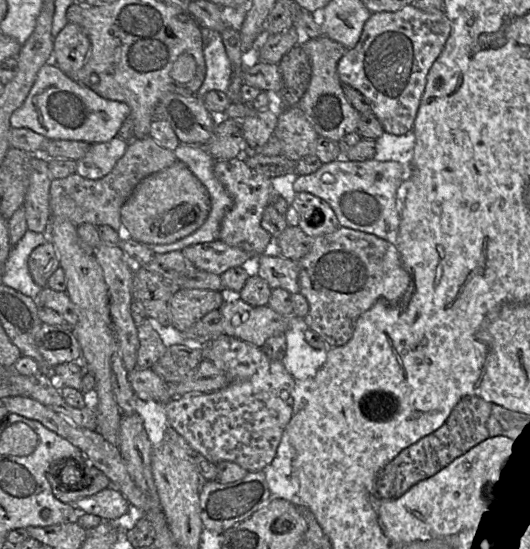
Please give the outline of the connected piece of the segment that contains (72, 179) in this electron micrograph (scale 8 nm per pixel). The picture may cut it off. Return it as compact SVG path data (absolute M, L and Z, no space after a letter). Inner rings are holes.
M150 135L129 142L124 155L104 177L91 180L74 173L65 178L52 179L49 192L51 216L64 218L77 227L83 223L107 225L122 232L120 210L136 185L145 177L177 162L173 151L159 145Z

